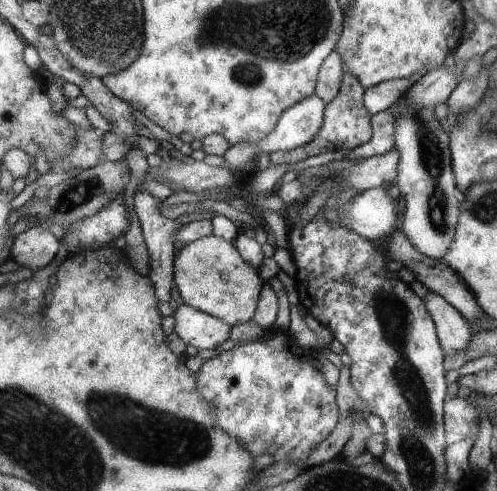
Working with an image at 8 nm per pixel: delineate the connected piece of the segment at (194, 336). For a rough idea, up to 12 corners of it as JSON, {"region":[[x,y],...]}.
{"region":[[181,305],[174,332],[199,351],[212,350],[231,336],[220,318]]}

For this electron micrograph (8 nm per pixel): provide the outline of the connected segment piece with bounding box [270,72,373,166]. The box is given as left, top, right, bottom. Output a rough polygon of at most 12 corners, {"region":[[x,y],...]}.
{"region":[[343,72],[318,136],[271,165],[352,150],[373,139],[358,76]]}

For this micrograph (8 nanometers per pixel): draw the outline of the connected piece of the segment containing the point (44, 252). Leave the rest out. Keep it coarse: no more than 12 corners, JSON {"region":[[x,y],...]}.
{"region":[[44,227],[18,234],[12,248],[17,264],[46,267],[60,242]]}

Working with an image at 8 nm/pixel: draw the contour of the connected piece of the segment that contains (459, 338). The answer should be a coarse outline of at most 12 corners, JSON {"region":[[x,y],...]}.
{"region":[[431,291],[421,299],[445,355],[468,348],[474,336],[464,316]]}

